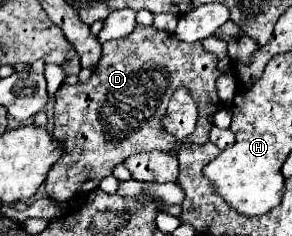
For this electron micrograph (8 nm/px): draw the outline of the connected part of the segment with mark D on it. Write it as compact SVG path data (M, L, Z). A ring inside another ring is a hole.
M135 24L135 30L129 36L123 36L117 40L107 40L103 44L103 58L99 60L99 66L91 74L91 78L85 84L61 86L55 94L53 138L63 144L63 150L61 150L61 158L55 162L55 166L51 166L51 170L47 174L47 180L45 180L47 196L53 200L59 200L59 202L69 202L75 196L83 196L83 194L95 190L99 186L101 178L109 176L113 172L113 166L121 164L123 158L127 158L131 154L147 152L147 150L173 152L175 138L161 126L161 120L167 112L169 98L177 88L187 88L199 108L197 126L189 140L195 144L205 144L209 140L209 132L213 128L213 114L223 106L217 96L217 88L215 88L215 80L221 76L217 62L219 62L219 58L215 58L215 54L207 52L203 48L201 40L179 42L173 34L161 32L155 26Z

